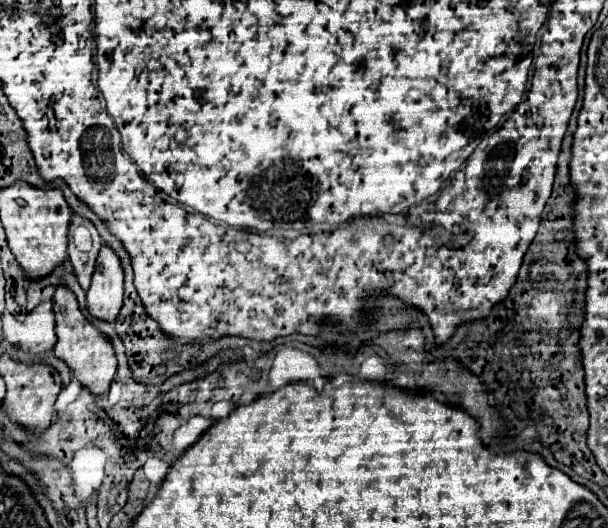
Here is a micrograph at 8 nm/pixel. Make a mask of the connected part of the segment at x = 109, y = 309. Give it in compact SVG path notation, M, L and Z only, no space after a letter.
M103 245L101 255L97 259L95 273L93 273L93 283L87 291L87 311L97 319L113 323L119 317L121 305L123 305L123 271L121 271L121 263L119 263L117 255L107 245Z

